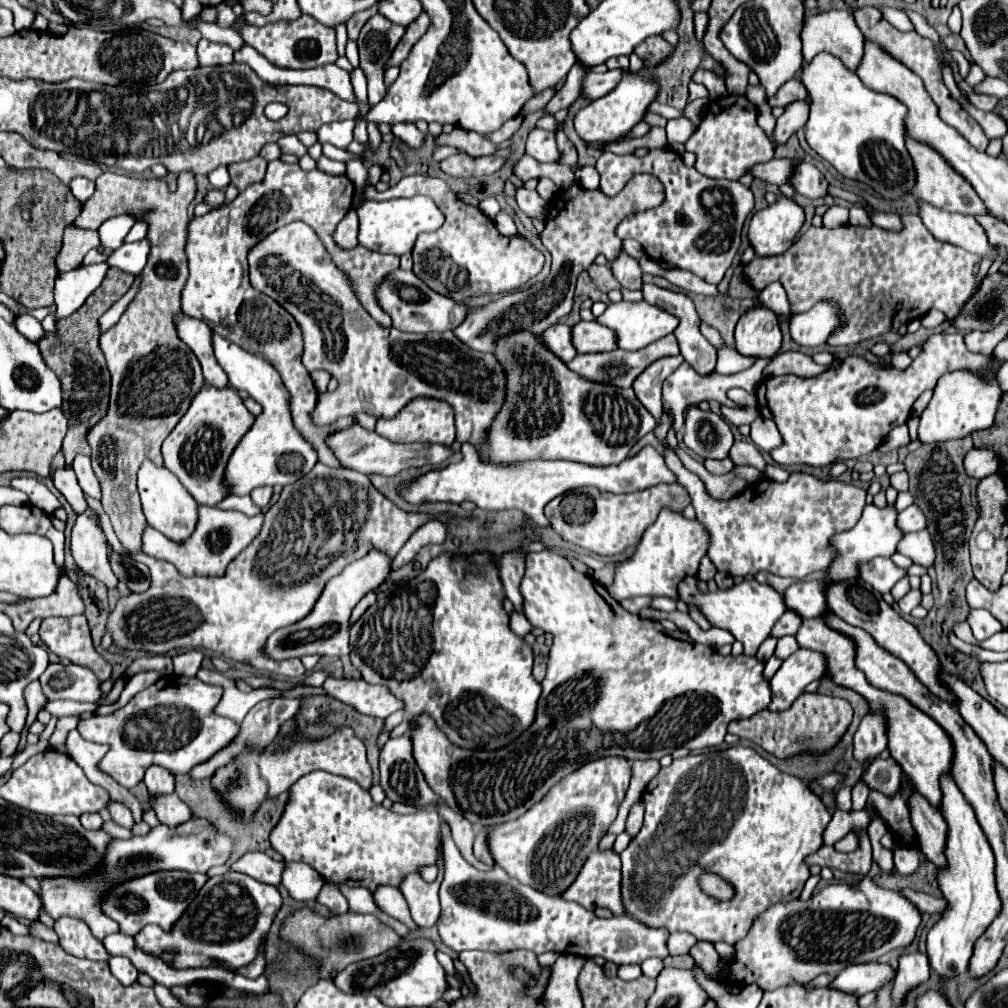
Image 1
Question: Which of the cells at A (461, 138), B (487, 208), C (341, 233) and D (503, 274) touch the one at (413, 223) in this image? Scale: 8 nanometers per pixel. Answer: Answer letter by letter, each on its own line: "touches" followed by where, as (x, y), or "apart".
A: apart
B: apart
C: touches (358, 225)
D: touches (412, 196)

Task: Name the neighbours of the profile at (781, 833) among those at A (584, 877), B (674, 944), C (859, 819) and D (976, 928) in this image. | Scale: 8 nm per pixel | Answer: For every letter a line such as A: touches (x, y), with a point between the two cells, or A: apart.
A: touches (620, 884)
B: touches (687, 932)
C: touches (824, 829)
D: apart

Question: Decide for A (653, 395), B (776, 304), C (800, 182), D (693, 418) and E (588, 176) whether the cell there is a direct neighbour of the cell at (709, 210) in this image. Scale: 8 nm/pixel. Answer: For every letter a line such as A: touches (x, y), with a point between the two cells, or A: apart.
A: apart
B: apart
C: apart
D: apart
E: touches (600, 176)

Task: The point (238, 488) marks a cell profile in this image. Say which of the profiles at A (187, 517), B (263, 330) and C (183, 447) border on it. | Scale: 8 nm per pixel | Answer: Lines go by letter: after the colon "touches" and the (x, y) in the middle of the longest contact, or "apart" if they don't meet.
A: apart
B: touches (288, 398)
C: touches (231, 455)

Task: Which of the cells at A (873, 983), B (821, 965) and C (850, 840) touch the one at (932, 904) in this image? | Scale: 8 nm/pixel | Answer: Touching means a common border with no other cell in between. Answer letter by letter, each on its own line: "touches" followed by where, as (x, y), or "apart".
A: apart
B: touches (909, 901)
C: apart

